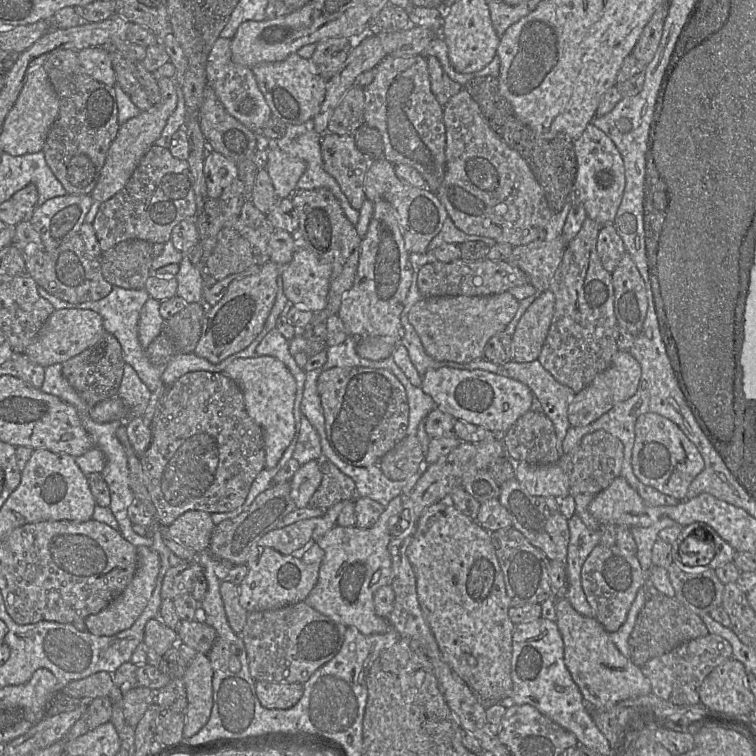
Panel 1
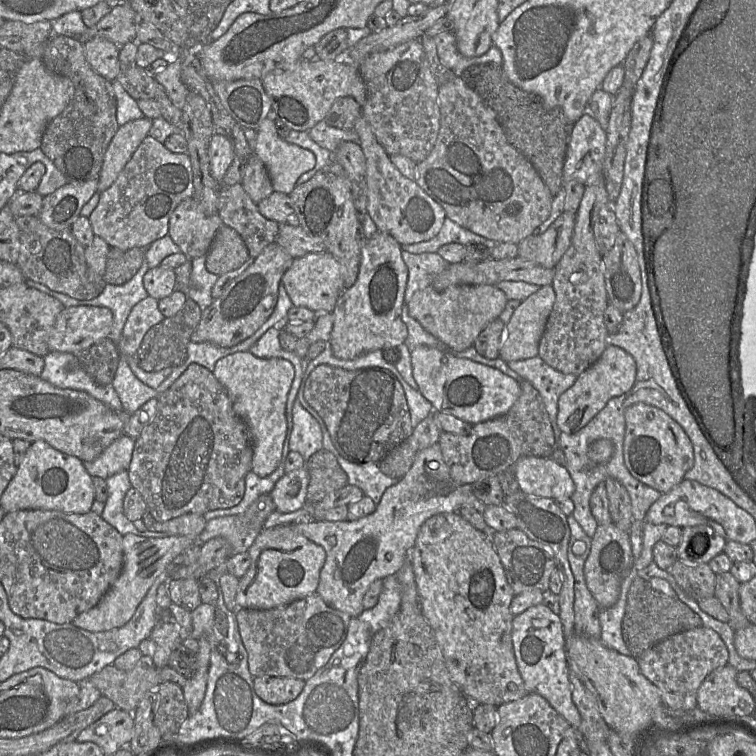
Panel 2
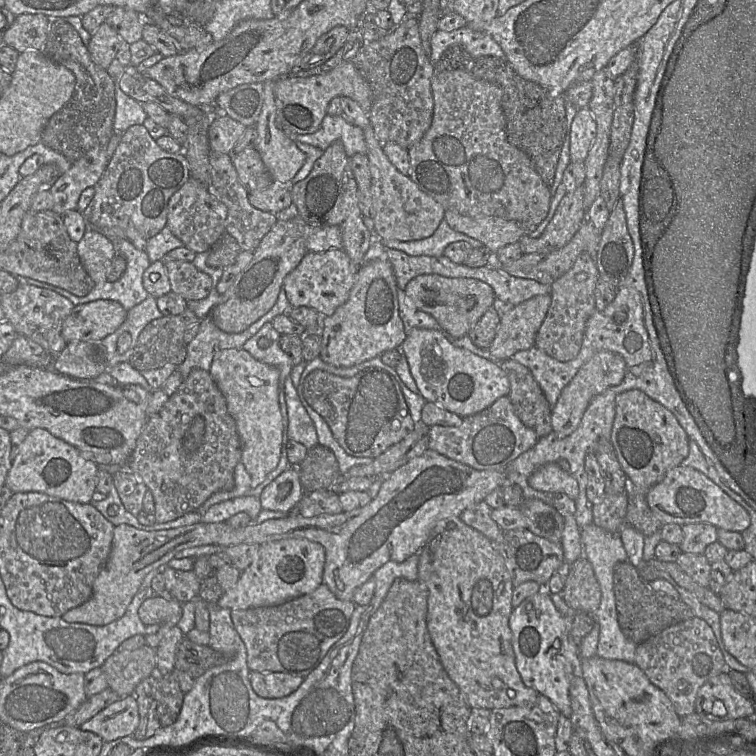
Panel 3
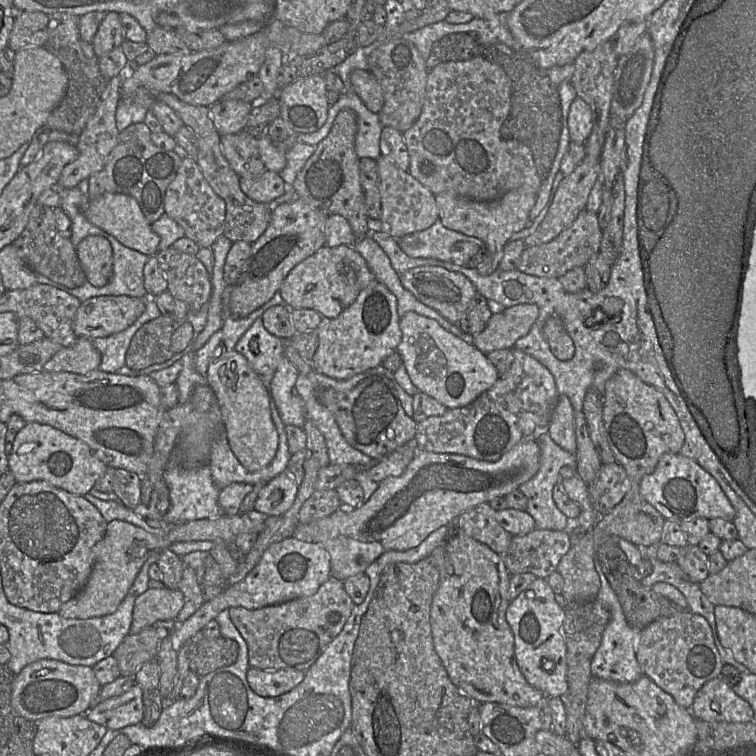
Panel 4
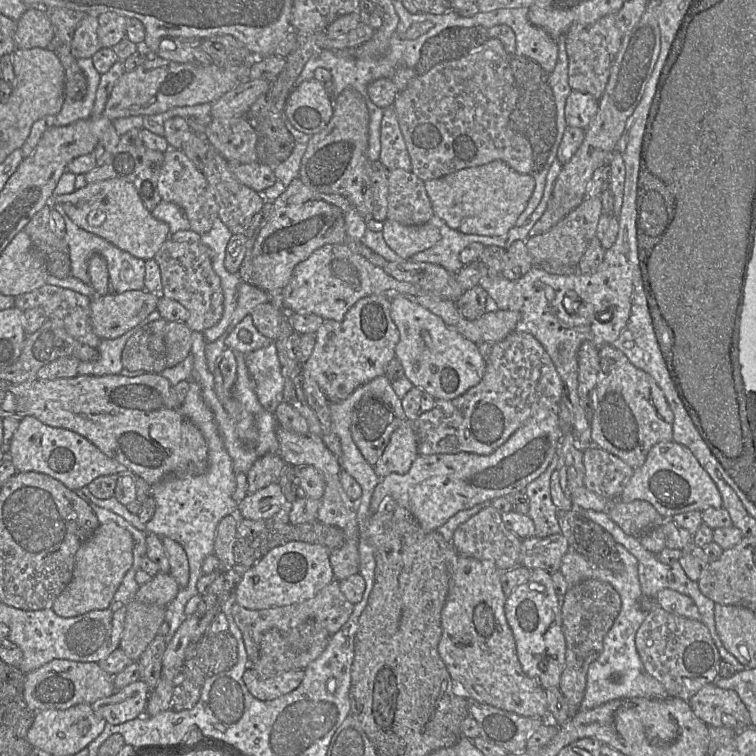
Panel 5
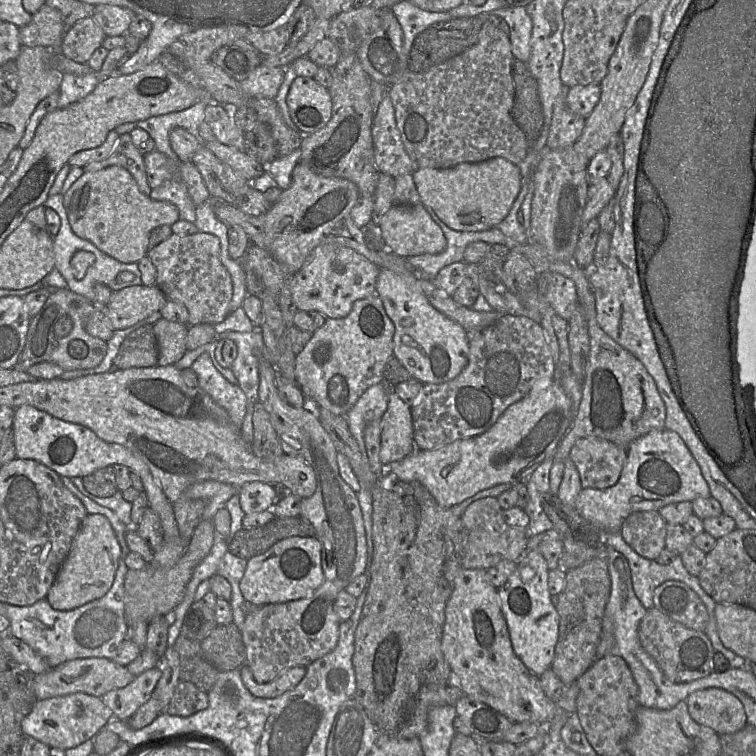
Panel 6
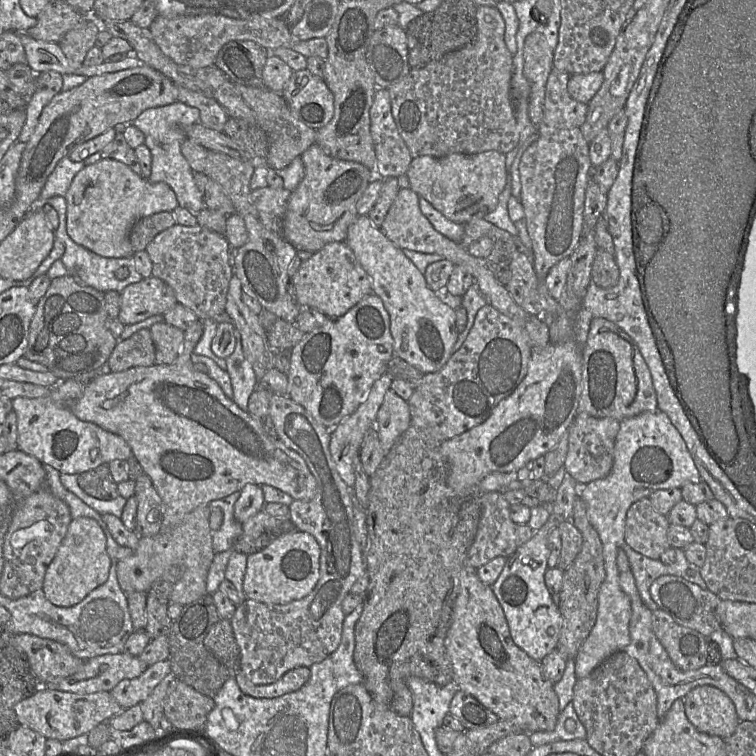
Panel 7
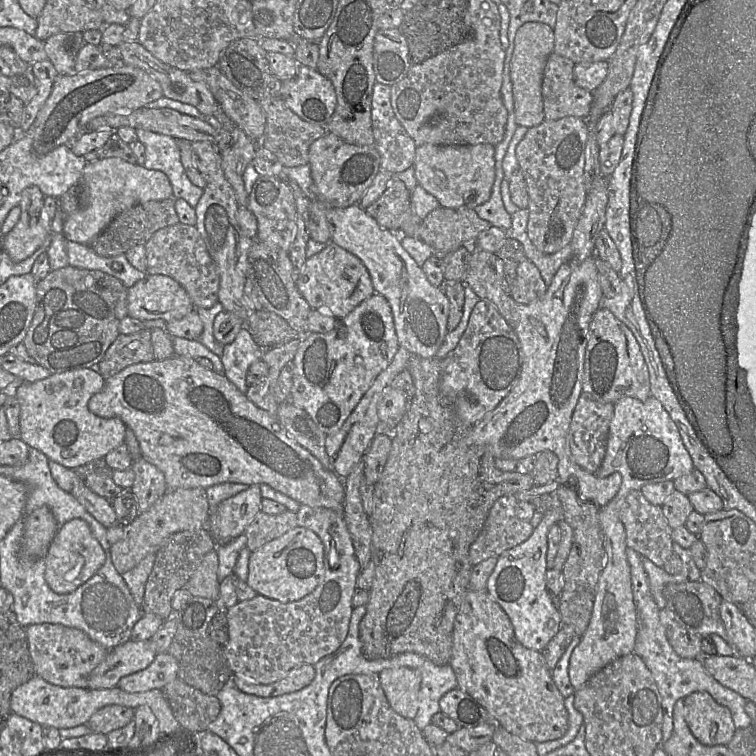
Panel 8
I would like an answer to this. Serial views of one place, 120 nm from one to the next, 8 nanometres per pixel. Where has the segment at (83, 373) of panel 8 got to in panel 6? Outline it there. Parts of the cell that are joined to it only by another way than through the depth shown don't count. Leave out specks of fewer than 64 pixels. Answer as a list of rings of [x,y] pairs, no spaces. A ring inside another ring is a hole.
[[[21,405],[15,409],[12,430],[18,458],[40,462],[60,476],[70,479],[76,476],[84,477],[100,468],[115,464],[124,465],[136,472],[142,480],[143,492],[147,496],[149,507],[159,517],[164,541],[179,539],[172,503],[153,478],[148,466],[122,445],[106,442],[83,425],[66,422],[31,405]]]

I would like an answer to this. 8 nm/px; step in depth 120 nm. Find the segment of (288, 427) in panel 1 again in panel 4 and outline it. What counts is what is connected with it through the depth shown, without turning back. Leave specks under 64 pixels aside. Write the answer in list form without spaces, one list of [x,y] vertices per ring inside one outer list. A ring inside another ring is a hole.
[[[233,350],[223,353],[215,362],[211,363],[205,377],[208,385],[216,395],[228,443],[234,455],[251,472],[266,467],[276,455],[279,445],[279,435],[271,416],[271,395],[260,376],[251,368],[244,355]]]

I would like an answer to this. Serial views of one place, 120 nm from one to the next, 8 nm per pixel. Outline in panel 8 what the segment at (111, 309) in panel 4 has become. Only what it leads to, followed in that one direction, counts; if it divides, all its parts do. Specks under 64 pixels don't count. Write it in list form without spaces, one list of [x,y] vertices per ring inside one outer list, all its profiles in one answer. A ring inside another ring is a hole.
[[[147,275],[127,290],[128,316],[140,321],[179,320],[196,310],[186,290],[166,275]]]

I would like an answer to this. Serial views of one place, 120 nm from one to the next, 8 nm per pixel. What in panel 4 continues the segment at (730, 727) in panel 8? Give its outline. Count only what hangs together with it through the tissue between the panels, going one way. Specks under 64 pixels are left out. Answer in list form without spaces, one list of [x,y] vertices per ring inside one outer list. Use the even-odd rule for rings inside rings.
[[[721,675],[706,682],[697,691],[690,711],[695,719],[707,722],[752,722],[754,715],[750,704],[738,696],[733,691],[732,685],[730,685]],[[712,702],[717,702],[719,704],[719,712],[712,709]]]

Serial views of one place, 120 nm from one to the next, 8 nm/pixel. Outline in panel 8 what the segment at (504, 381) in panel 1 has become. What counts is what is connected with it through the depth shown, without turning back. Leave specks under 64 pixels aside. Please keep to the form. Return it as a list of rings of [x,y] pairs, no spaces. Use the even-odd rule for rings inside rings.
[[[353,204],[346,208],[330,208],[327,210],[327,219],[333,226],[331,242],[354,254],[361,260],[370,275],[375,293],[384,296],[388,301],[399,347],[405,348],[413,356],[422,358],[436,357],[448,333],[449,300],[442,288],[435,287],[429,283],[421,267],[416,264],[414,259],[402,247],[399,234],[383,229],[359,204]]]

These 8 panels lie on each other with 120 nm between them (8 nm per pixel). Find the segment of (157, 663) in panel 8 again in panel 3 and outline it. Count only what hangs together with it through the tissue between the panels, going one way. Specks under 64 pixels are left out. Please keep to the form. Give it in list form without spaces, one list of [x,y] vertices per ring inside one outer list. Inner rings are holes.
[[[134,694],[112,703],[80,728],[100,736],[104,742],[111,742],[131,736],[139,725],[138,703]]]

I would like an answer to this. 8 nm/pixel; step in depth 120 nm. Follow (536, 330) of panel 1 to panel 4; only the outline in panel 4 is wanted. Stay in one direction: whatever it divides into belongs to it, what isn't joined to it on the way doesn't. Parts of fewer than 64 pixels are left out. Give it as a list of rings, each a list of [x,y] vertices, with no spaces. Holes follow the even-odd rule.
[[[520,304],[506,308],[503,312],[493,314],[486,328],[472,337],[471,343],[485,354],[495,350],[513,349],[521,337],[527,335],[539,315],[539,307],[535,304]]]

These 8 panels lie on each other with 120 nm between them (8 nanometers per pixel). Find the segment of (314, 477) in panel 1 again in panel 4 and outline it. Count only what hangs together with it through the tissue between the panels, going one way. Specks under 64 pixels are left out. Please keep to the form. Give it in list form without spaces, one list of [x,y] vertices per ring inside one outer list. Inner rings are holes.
[[[285,471],[264,485],[253,510],[268,516],[280,515],[292,506],[297,491],[293,474]]]

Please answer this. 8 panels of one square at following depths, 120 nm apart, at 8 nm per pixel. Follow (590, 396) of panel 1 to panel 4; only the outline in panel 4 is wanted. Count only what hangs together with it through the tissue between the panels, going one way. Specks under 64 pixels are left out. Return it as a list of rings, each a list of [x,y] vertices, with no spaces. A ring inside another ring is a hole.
[[[561,395],[554,410],[548,433],[560,447],[571,453],[577,453],[575,434],[575,411],[570,399]]]

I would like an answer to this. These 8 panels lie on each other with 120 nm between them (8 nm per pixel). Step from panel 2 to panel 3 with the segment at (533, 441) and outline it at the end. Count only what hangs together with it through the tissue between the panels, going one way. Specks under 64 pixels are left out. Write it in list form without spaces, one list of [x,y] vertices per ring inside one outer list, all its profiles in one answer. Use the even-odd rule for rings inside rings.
[[[509,358],[500,363],[510,381],[509,398],[524,425],[533,429],[538,438],[553,431],[552,408],[529,368]]]

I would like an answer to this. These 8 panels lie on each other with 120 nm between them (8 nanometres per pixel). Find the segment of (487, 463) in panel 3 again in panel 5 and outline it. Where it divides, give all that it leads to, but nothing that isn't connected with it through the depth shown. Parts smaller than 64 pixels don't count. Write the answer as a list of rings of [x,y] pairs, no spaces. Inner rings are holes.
[[[518,330],[492,345],[485,360],[486,369],[481,381],[463,395],[451,399],[436,399],[434,407],[423,413],[415,422],[419,455],[455,454],[470,452],[489,455],[502,446],[539,409],[559,409],[563,384],[555,365],[543,345],[530,333]]]

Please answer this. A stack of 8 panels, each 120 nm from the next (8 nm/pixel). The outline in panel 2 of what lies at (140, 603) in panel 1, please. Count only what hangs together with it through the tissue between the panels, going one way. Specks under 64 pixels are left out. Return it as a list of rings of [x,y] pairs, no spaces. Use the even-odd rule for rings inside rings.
[[[129,533],[123,536],[124,565],[121,574],[100,602],[92,609],[79,614],[72,623],[90,632],[102,632],[125,625],[157,577],[170,569],[173,559],[182,554],[196,539],[188,536],[166,535],[147,537]]]

